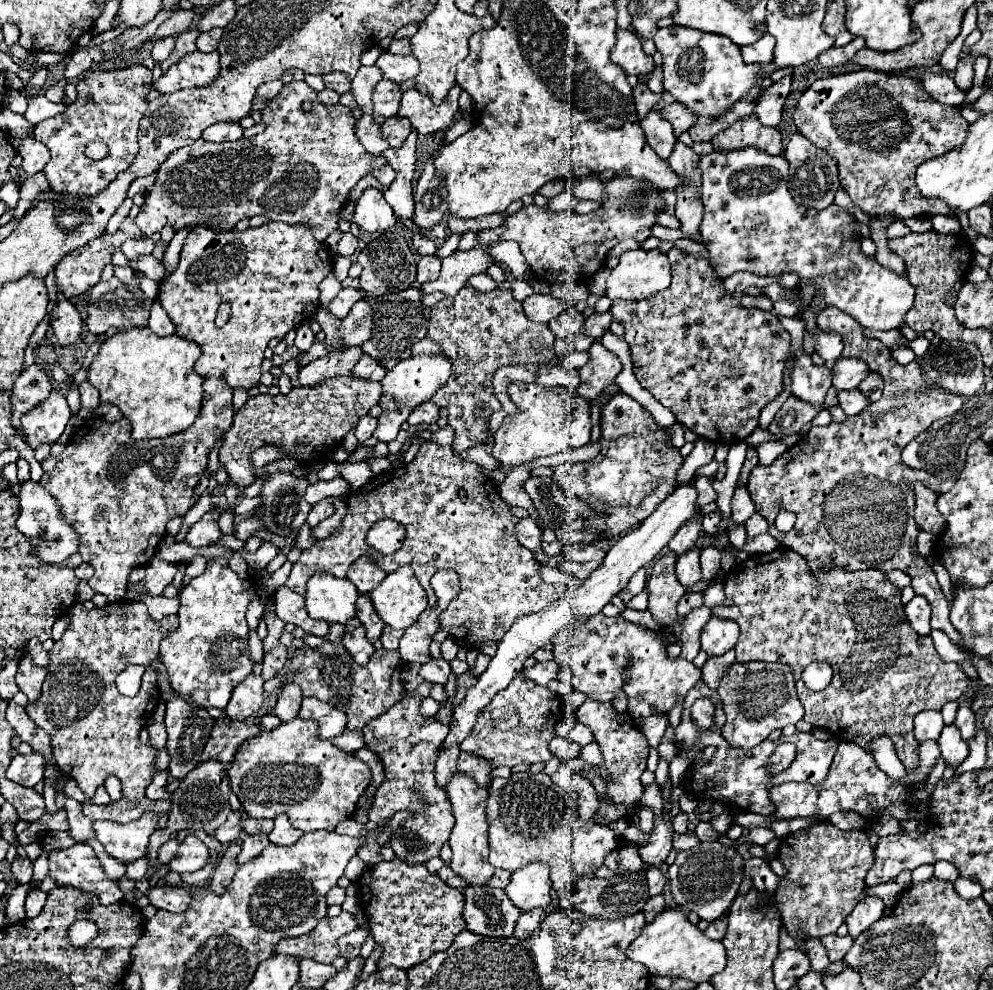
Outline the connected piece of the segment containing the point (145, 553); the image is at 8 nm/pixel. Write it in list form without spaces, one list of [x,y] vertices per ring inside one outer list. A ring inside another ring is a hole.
[[[207,378],[203,388],[205,388],[203,406],[199,416],[195,418],[197,424],[193,424],[191,428],[163,440],[133,440],[127,436],[125,418],[113,424],[107,424],[101,418],[91,418],[87,420],[85,426],[81,424],[75,430],[65,450],[57,456],[53,472],[43,474],[41,478],[41,486],[61,504],[65,520],[81,536],[79,554],[83,556],[83,562],[95,568],[89,586],[97,594],[107,596],[109,602],[125,598],[129,572],[135,566],[147,564],[155,556],[155,548],[165,536],[165,524],[175,516],[185,516],[185,512],[197,502],[195,486],[199,482],[199,474],[207,468],[209,452],[213,450],[217,436],[221,436],[231,428],[233,390],[227,384],[223,384],[223,380],[217,378]]]

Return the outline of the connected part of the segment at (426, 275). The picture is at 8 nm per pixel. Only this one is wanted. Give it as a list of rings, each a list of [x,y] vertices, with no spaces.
[[[421,256],[417,264],[417,282],[431,282],[439,278],[441,272],[441,260],[437,256]]]

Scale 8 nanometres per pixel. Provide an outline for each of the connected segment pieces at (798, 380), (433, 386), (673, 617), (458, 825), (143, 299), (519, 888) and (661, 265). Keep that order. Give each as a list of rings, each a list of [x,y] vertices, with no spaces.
[[[803,348],[795,352],[795,362],[791,370],[791,392],[815,406],[823,404],[827,390],[831,388],[831,370],[825,366],[815,366],[811,356]]]
[[[425,354],[425,356],[411,356],[403,362],[399,362],[391,372],[385,374],[385,378],[381,380],[383,384],[383,394],[381,394],[381,402],[379,406],[383,408],[383,414],[379,416],[379,424],[373,432],[373,436],[379,442],[393,442],[395,436],[401,430],[401,424],[409,418],[409,414],[413,412],[413,408],[417,408],[419,404],[431,400],[431,396],[445,386],[445,382],[451,376],[451,360],[445,354]]]
[[[675,554],[661,556],[655,562],[651,576],[647,580],[647,588],[649,588],[649,608],[647,610],[651,612],[651,616],[661,628],[667,628],[681,620],[675,606],[687,592],[675,576],[675,560],[677,560]]]
[[[455,772],[455,778],[451,778],[447,786],[447,796],[453,806],[455,826],[451,830],[449,846],[453,850],[451,858],[451,870],[457,872],[461,878],[467,880],[469,886],[483,886],[493,876],[495,868],[487,862],[489,856],[489,842],[487,842],[487,820],[485,820],[485,808],[487,808],[487,794],[489,788],[477,786],[473,778],[467,778],[463,772]]]
[[[111,278],[109,282],[99,282],[95,284],[89,292],[87,292],[87,312],[89,312],[89,318],[87,318],[87,328],[93,332],[93,334],[103,334],[107,332],[109,328],[117,328],[117,330],[123,330],[123,328],[133,328],[133,326],[147,326],[149,322],[149,310],[153,306],[153,300],[147,298],[141,290],[137,288],[129,288],[125,286],[121,280],[117,278]]]
[[[533,862],[517,870],[505,888],[505,894],[519,910],[547,908],[551,902],[549,892],[551,892],[551,878],[549,878],[549,866],[545,862]]]
[[[629,250],[607,280],[607,298],[643,300],[671,284],[671,264],[659,250]]]

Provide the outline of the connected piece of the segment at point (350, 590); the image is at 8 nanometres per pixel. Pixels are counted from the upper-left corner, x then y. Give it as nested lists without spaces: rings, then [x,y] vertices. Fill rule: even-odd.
[[[317,572],[307,582],[305,608],[315,620],[345,624],[355,616],[359,592],[347,578],[335,578],[329,572]]]

